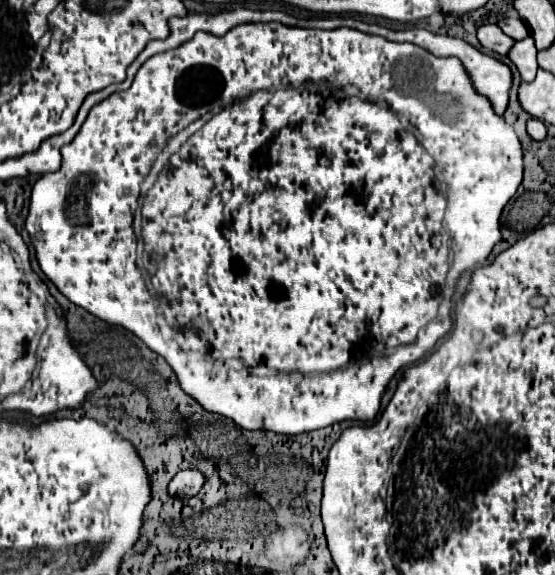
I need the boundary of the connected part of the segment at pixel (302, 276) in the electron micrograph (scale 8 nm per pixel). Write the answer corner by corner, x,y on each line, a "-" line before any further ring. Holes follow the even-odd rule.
267,22
267,24
241,24
241,26
235,26
235,28
233,28
233,30
229,30
229,32
227,32
227,34
225,34
225,36
221,36
221,38
215,38
215,36
211,36
211,34
205,34
205,32
203,32
203,34
201,34
201,32
197,32
197,34
195,34
195,36
193,36
193,38
191,38
191,40
189,40
189,42
185,42
185,44
181,44
181,46
179,46
179,48
175,48
175,50
167,50
167,52
165,52
165,54
157,54
157,56
153,56
153,58
151,58
151,60
147,60
147,62
145,62
145,64
143,64
143,66
141,66
141,68
139,68
139,72
137,72
137,76
135,76
135,80
133,80
133,84
131,84
131,88
129,88
129,90
125,90
125,92
115,92
115,94
111,94
111,96
109,96
109,98
107,98
107,100
103,100
103,102
101,102
101,104
99,104
99,106
95,106
95,108
91,108
91,112
89,112
89,116
87,116
87,120
85,120
85,124
83,124
83,126
81,126
81,130
79,130
79,134
77,134
77,136
75,136
75,138
73,138
73,142
69,142
69,144
67,144
67,146
63,146
63,148
61,148
61,156
63,156
63,162
61,162
61,168
59,168
59,170
57,170
57,172
53,172
53,174
43,174
43,176
41,176
41,178
39,178
39,180
37,180
37,182
35,182
35,186
33,186
33,194
31,194
31,206
29,206
29,216
27,216
27,222
25,222
25,226
27,226
27,230
29,230
29,234
31,234
31,240
33,240
33,246
35,246
35,252
37,252
37,262
39,262
39,266
41,266
41,270
43,270
43,272
45,272
45,276
47,276
47,278
49,278
49,280
51,280
51,282
53,282
53,284
55,284
55,286
57,286
57,288
59,288
59,290
61,290
61,292
63,292
63,294
65,294
65,296
67,296
67,298
69,298
69,300
71,300
71,302
73,302
73,304
77,304
77,306
81,306
81,308
87,308
87,310
89,310
89,312
91,312
91,314
93,314
93,316
97,316
97,318
101,318
101,320
107,320
107,322
111,322
111,324
119,324
119,326
123,326
123,328
127,328
127,330
129,330
129,332
133,332
133,334
135,334
135,336
139,336
139,338
141,338
141,340
143,340
143,342
145,342
145,344
147,344
147,346
149,346
149,348
151,348
151,350
153,350
153,352
157,352
157,354
159,354
159,356
163,356
163,358
165,358
165,360
167,360
167,364
169,364
169,366
171,366
171,368
173,368
173,372
175,372
175,374
177,374
177,378
179,378
179,382
181,382
181,388
183,388
183,390
185,390
185,392
187,392
187,394
189,394
189,396
193,396
193,398
195,398
195,400
199,400
199,404
201,404
201,406
203,406
203,408
205,408
205,410
209,410
209,412
217,412
217,414
221,414
221,416
227,416
227,418
231,418
231,420
233,420
233,422
235,422
235,424
239,424
239,426
241,426
241,428
247,428
247,430
259,430
259,428
265,428
265,430
271,430
271,432
279,432
279,434
301,434
301,432
311,432
311,430
319,430
319,428
325,428
325,426
331,426
331,424
335,424
335,422
341,422
341,420
363,420
363,422
365,422
365,420
373,420
373,418
375,418
375,414
377,414
377,412
379,412
379,404
381,404
381,396
383,396
383,392
385,392
385,388
387,388
387,384
389,384
389,380
391,380
391,378
393,378
393,374
395,374
395,372
397,372
397,370
399,370
399,368
403,368
403,366
405,366
405,364
411,364
411,362
415,362
415,360
419,360
419,358
421,358
421,356
423,356
423,354
425,354
425,352
427,352
427,350
431,350
431,348
433,348
433,346
435,346
435,342
437,342
437,340
441,340
441,338
443,338
443,336
445,336
445,334
447,334
447,332
449,332
449,328
451,328
451,320
452,320
452,318
451,318
451,312
452,312
452,309
453,309
453,306
452,306
452,305
440,305
440,306
439,306
439,302
441,302
441,286
445,286
445,282
454,282
454,283
453,283
453,284
456,284
456,283
457,283
457,282
458,282
458,281
459,281
459,279
460,279
460,277
461,277
461,275
462,275
462,273
463,273
463,270
467,270
467,268
471,268
471,270
473,270
473,268
477,268
477,266
481,266
481,264
483,264
483,262
485,262
485,260
487,260
487,256
489,256
489,252
491,252
491,248
493,248
493,246
495,246
495,244
497,244
497,242
499,242
499,240
501,240
501,222
499,222
499,218
501,218
501,212
503,212
503,208
505,208
505,204
507,204
507,202
509,202
509,200
511,200
511,198
513,198
513,196
515,196
515,194
517,194
517,188
519,188
519,184
521,184
521,180
523,180
523,152
521,152
521,144
519,144
519,138
517,138
517,136
515,136
515,130
513,130
513,128
511,128
511,126
509,126
509,124
507,124
507,122
505,122
505,120
503,120
503,116
497,116
497,114
495,114
495,112
491,112
491,104
487,104
487,100
483,100
483,96
479,96
479,94
477,94
477,92
475,92
475,88
471,88
471,80
469,80
469,76
467,76
467,74
465,74
465,72
463,72
463,68
461,68
461,62
459,62
459,60
457,60
457,58
435,58
435,56
433,56
433,54
429,54
429,52
427,52
427,50
423,50
423,48
419,48
419,46
415,46
415,44
395,44
395,42
389,42
389,40
383,40
383,38
381,38
381,36
367,36
367,34
361,34
361,32
355,32
355,30
351,30
351,28
337,28
337,30
303,30
303,28
291,28
291,26
283,26
283,24
279,24
279,22
-
351,84
355,84
355,88
359,88
359,92
363,92
363,96
367,96
367,100
377,100
377,104
373,104
373,102
367,102
367,100
363,100
363,96
357,96
357,94
355,94
355,96
351,96
351,94
345,94
345,92
343,92
343,88
345,88
345,86
351,86
-
215,108
221,108
221,112
219,112
219,114
215,114
215,116
213,116
213,112
212,112
212,110
215,110
-
339,112
343,112
343,114
345,114
345,116
343,116
343,120
345,120
345,124
343,124
343,120
333,120
333,116
341,116
341,114
339,114
-
395,114
401,114
401,116
405,116
405,118
407,118
407,120
409,120
409,124
411,124
411,126
412,126
412,131
410,131
410,130
407,130
407,129
405,129
405,128
403,128
403,127
402,127
402,126
401,126
401,123
400,123
400,121
399,121
399,119
398,119
398,117
397,117
397,116
395,116
-
176,152
177,152
177,154
175,154
175,156
173,156
173,158
171,158
171,162
169,162
169,166
167,166
167,170
165,170
165,172
163,172
163,174
161,174
161,176
159,176
159,180
157,180
157,178
158,178
158,175
159,175
159,174
160,174
160,173
161,173
161,172
162,172
162,171
163,171
163,169
164,169
164,168
165,168
165,167
166,167
166,165
167,165
167,162
168,162
168,160
169,160
169,158
170,158
170,157
171,157
171,156
172,156
172,155
173,155
173,154
174,154
174,153
176,153
-
431,156
433,156
433,160
435,160
435,162
437,162
437,166
439,166
439,170
441,170
441,174
443,174
443,184
447,184
447,188
445,188
445,194
447,194
447,216
445,216
445,218
443,218
443,212
445,212
445,200
443,200
443,192
441,192
441,190
439,190
439,188
437,188
437,182
435,182
435,174
433,174
433,166
435,166
435,162
433,162
433,160
431,160
-
139,186
141,186
141,194
146,194
146,193
147,193
147,192
148,192
148,191
149,191
149,194
147,194
147,230
145,230
145,232
143,232
143,244
145,244
145,250
143,250
143,244
142,244
142,241
139,241
139,240
138,240
138,241
137,241
137,236
135,236
135,231
136,231
136,233
137,233
137,234
139,234
139,235
140,235
140,234
141,234
141,232
142,232
142,228
143,228
143,227
142,227
142,217
134,217
134,221
133,221
133,214
135,214
135,210
137,210
137,198
139,198
-
449,236
451,236
451,240
453,240
453,257
449,257
449,255
448,255
448,254
449,254
-
142,251
143,251
143,268
145,268
145,272
147,272
147,274
149,274
149,276
151,276
151,284
153,284
153,288
155,288
155,290
157,290
157,292
159,292
159,294
161,294
161,296
165,296
165,300
167,300
167,304
163,304
163,316
161,316
161,314
159,314
159,312
157,312
157,306
155,306
155,300
153,300
153,296
151,296
151,292
149,292
149,286
147,286
147,280
149,280
149,276
147,276
147,274
145,274
145,272
143,272
143,268
141,268
141,266
139,266
139,264
137,264
137,252
138,252
138,255
139,255
139,256
140,256
140,255
141,255
141,254
142,254
-
361,354
363,354
363,356
367,356
367,358
369,358
369,362
361,362

